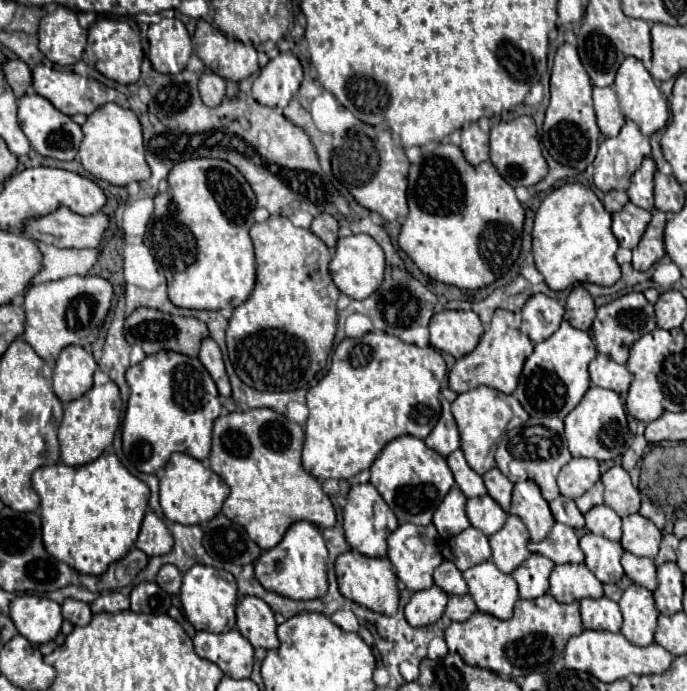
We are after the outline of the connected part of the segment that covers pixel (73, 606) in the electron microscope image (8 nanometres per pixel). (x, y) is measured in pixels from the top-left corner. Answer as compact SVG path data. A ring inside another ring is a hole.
M66 599L62 603L62 617L68 619L72 625L84 627L84 625L90 623L92 611L90 611L88 603L82 603L82 601L76 601L76 599Z

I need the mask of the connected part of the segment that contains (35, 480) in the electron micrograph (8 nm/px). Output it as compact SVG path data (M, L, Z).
M102 453L96 461L80 467L64 463L38 467L32 473L32 485L40 495L44 547L74 571L102 575L138 539L150 489L138 477L130 475L114 453Z

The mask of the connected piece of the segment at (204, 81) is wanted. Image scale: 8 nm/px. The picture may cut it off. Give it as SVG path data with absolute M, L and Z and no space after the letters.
M204 71L200 75L200 81L198 81L198 91L200 91L200 97L202 101L208 105L208 107L216 107L222 103L224 99L224 91L226 91L226 81L212 73L212 71Z

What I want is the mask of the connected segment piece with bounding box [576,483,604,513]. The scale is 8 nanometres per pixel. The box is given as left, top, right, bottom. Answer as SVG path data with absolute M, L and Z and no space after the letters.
M596 483L590 491L586 491L582 497L576 499L576 507L580 509L580 513L588 513L592 507L602 505L602 483Z

